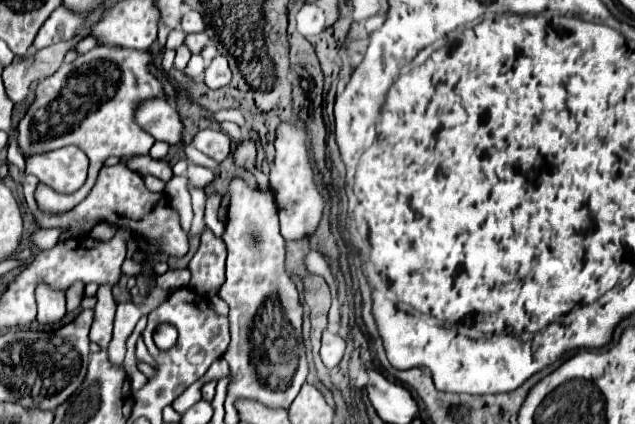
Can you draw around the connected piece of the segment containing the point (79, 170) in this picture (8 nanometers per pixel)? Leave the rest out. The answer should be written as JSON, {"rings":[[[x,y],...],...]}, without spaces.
{"rings":[[[75,146],[25,156],[25,172],[37,176],[43,184],[57,192],[75,192],[85,184],[89,160]]]}

